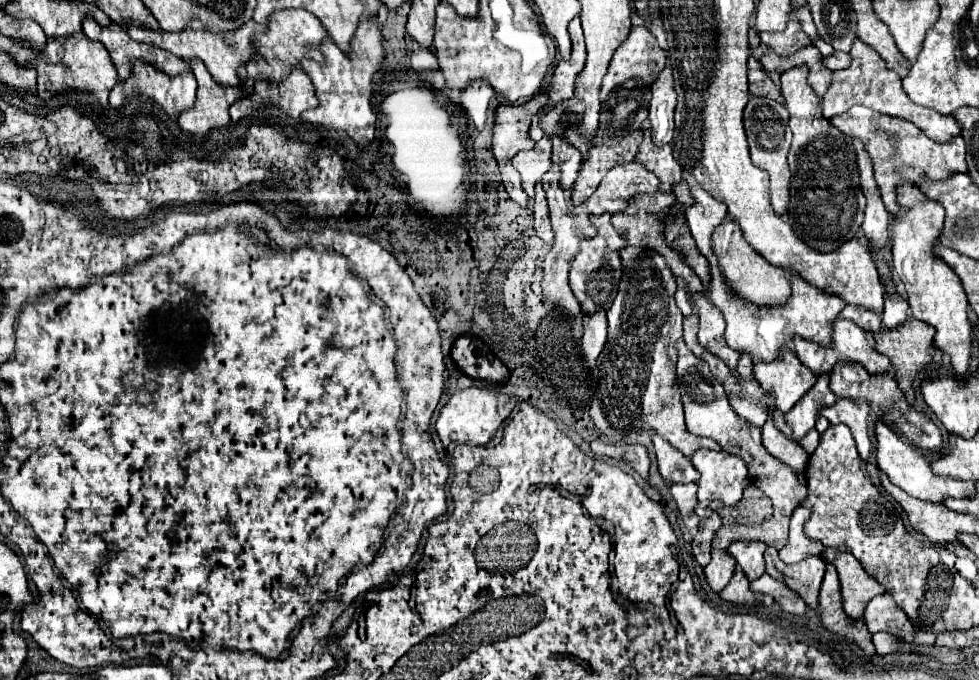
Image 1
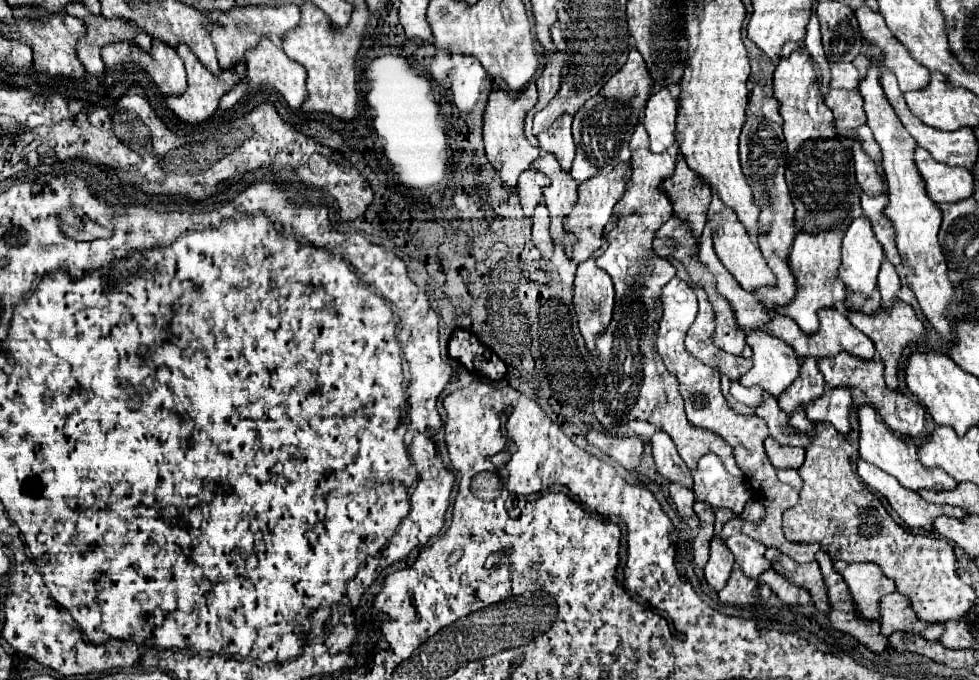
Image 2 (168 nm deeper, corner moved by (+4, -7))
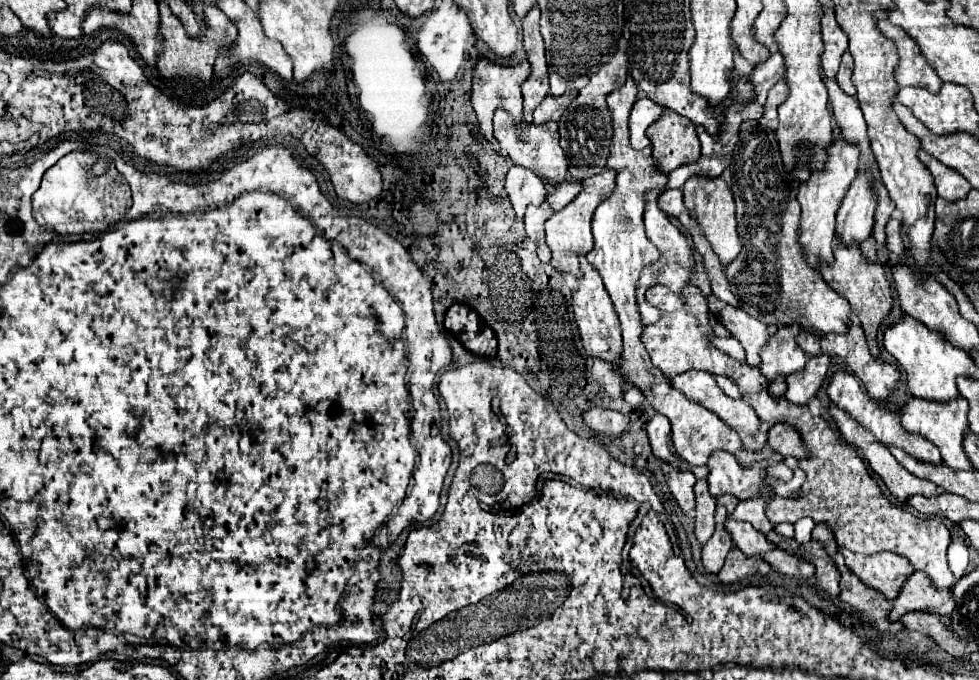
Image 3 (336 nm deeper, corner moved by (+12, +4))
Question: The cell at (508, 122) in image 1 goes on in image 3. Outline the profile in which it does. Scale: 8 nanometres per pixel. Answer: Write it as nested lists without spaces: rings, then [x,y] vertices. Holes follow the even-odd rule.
[[[478,59],[476,67],[474,67],[474,77],[472,77],[472,107],[474,107],[476,115],[478,115],[482,135],[494,145],[496,151],[500,151],[500,145],[498,145],[498,141],[492,135],[492,115],[494,115],[494,111],[498,107],[502,107],[510,115],[522,117],[522,93],[520,93],[520,85],[526,81],[528,75],[530,75],[530,65],[526,61],[514,63],[514,65],[500,65],[500,63],[492,63],[488,59]]]

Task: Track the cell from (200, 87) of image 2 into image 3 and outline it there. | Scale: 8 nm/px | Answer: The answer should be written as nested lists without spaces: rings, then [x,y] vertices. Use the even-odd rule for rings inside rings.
[[[160,1],[158,9],[160,9],[160,37],[162,37],[162,47],[164,47],[158,53],[158,63],[156,63],[160,73],[164,77],[182,75],[182,77],[188,77],[188,79],[194,77],[194,79],[210,81],[214,61],[216,61],[220,49],[230,47],[232,41],[236,39],[236,29],[234,29],[232,21],[214,3],[208,3],[204,7],[206,23],[202,27],[202,37],[188,37],[188,33],[184,31],[182,21],[178,21],[178,17],[174,17],[174,13],[170,13],[168,5],[162,5],[162,1]]]

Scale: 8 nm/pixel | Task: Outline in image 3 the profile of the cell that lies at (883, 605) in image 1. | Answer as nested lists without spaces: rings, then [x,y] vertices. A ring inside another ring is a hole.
[[[916,571],[902,587],[900,595],[894,599],[894,609],[890,613],[890,621],[900,621],[902,615],[910,611],[928,611],[950,615],[956,607],[952,597],[952,589],[934,589],[926,573]]]

